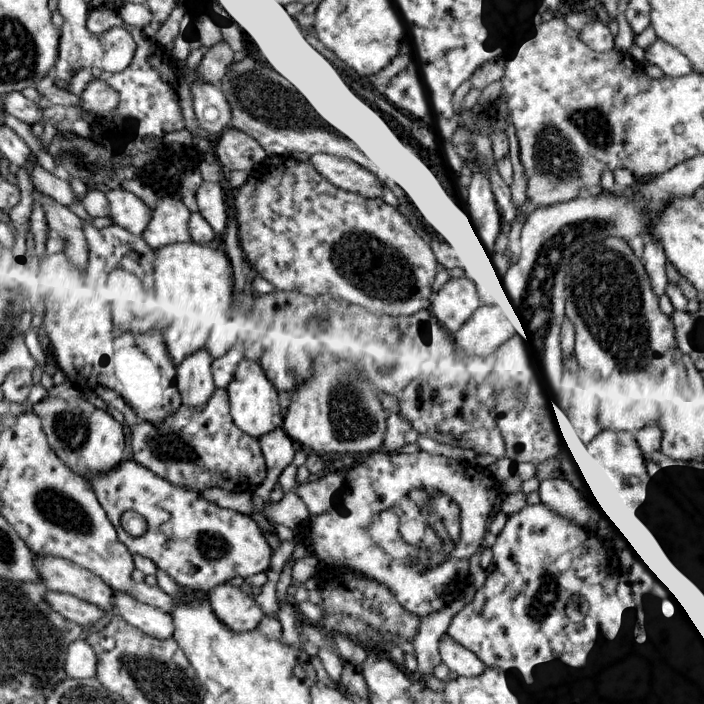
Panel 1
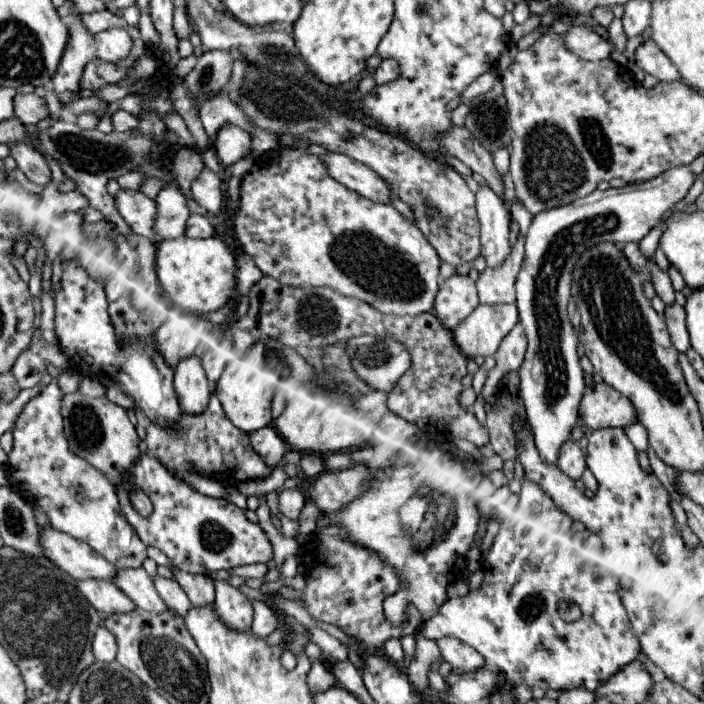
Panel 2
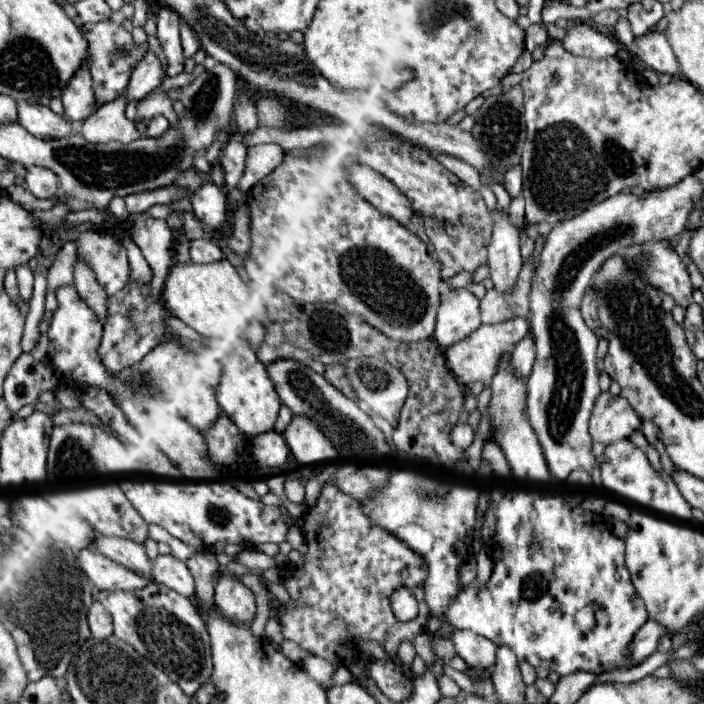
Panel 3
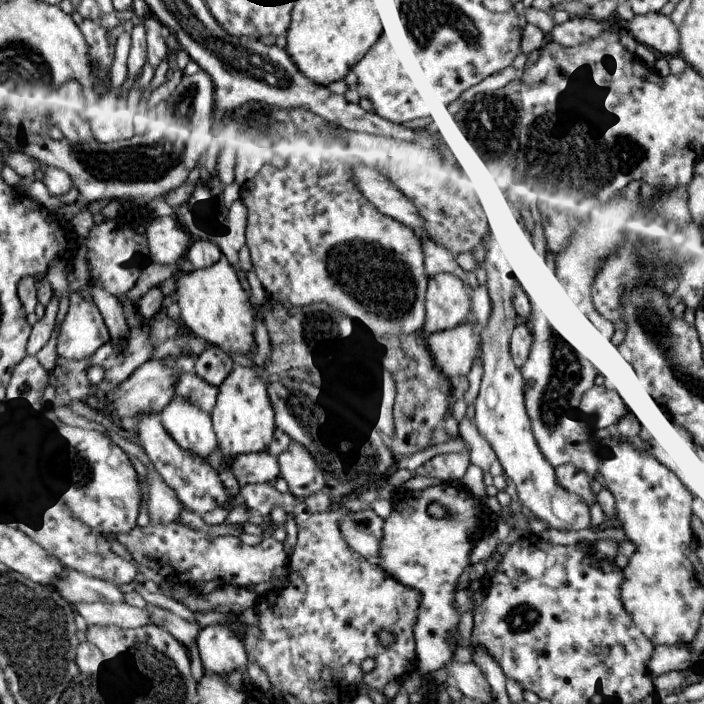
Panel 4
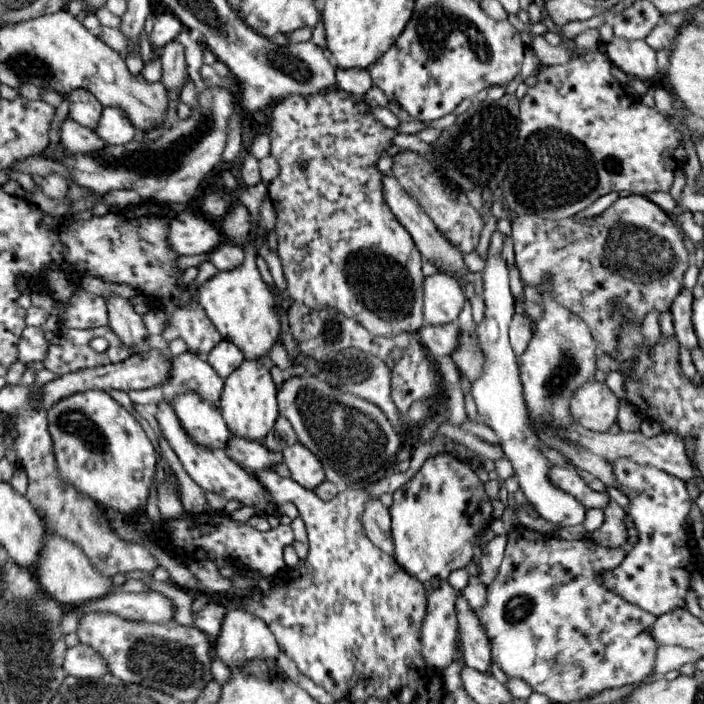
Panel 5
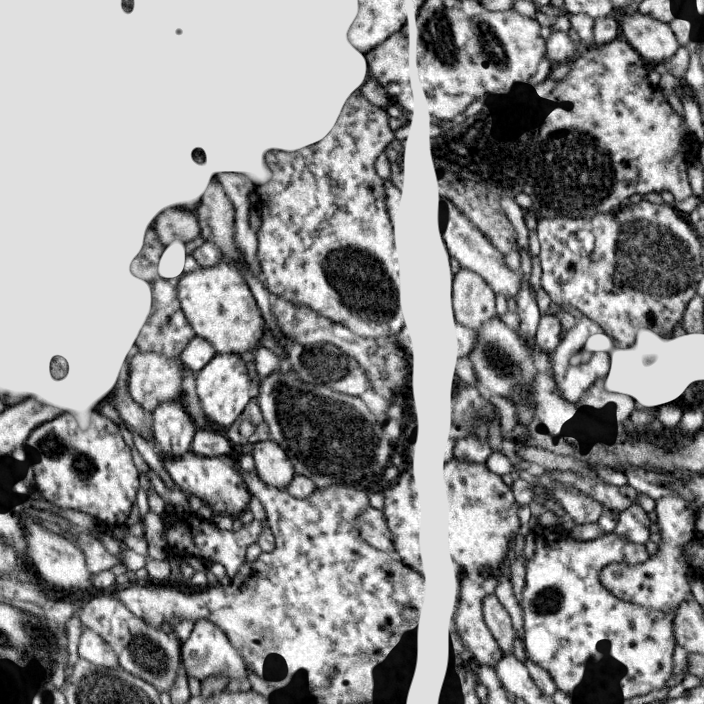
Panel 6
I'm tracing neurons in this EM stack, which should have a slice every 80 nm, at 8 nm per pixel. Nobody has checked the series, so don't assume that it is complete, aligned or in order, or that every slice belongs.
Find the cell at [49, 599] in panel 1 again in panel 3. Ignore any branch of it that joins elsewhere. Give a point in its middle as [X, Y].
[105, 574]

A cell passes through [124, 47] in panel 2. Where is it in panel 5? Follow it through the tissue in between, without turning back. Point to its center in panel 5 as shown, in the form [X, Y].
[84, 108]

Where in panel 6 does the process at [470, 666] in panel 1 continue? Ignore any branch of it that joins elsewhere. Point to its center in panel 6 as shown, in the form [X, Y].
[512, 674]

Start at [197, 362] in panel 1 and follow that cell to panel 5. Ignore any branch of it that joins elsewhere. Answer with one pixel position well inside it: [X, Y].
[202, 422]

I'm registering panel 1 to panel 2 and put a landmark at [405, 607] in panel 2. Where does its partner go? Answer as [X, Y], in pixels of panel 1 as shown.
[414, 620]

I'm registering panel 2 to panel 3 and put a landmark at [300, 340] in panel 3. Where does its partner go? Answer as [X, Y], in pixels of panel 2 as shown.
[287, 327]

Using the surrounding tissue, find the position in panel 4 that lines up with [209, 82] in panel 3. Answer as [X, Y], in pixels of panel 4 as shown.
[190, 83]

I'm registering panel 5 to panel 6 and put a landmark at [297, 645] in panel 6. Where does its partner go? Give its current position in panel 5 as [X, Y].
[327, 645]

